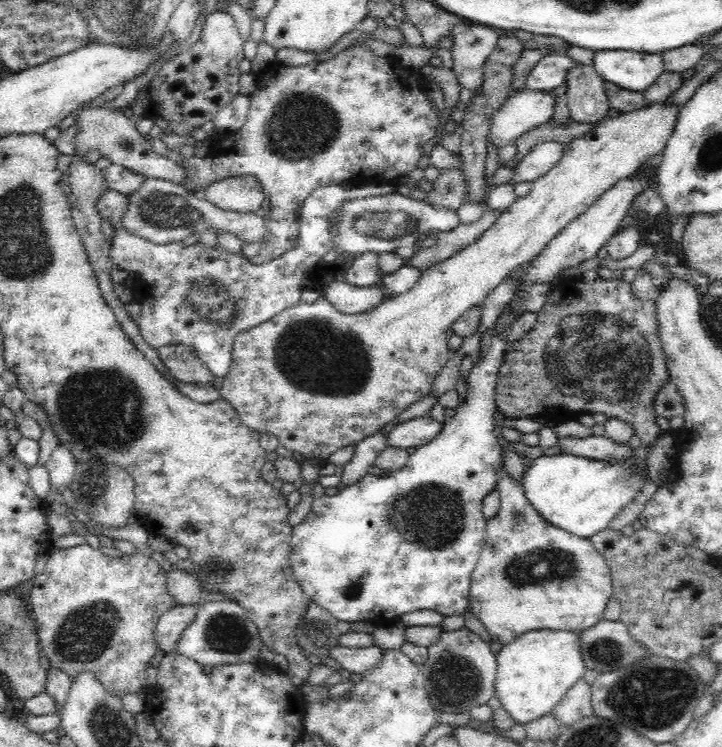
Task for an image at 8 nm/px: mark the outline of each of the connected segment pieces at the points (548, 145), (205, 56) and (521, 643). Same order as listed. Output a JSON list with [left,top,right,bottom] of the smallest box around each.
[[507,142,562,184],[138,10,245,136],[495,631,586,724]]

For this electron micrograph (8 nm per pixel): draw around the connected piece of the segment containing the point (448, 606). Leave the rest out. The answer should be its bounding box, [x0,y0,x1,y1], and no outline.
[289,328,511,627]

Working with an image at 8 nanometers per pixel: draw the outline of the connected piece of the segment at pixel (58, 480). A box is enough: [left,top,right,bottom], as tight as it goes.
[44,442,76,494]

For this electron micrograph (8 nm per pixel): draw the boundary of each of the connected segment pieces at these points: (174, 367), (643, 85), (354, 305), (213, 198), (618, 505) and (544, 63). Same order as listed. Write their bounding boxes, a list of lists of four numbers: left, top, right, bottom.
[[157,343,215,384],[594,51,664,93],[324,279,389,315],[200,176,266,214],[520,453,648,539],[526,52,575,91]]

